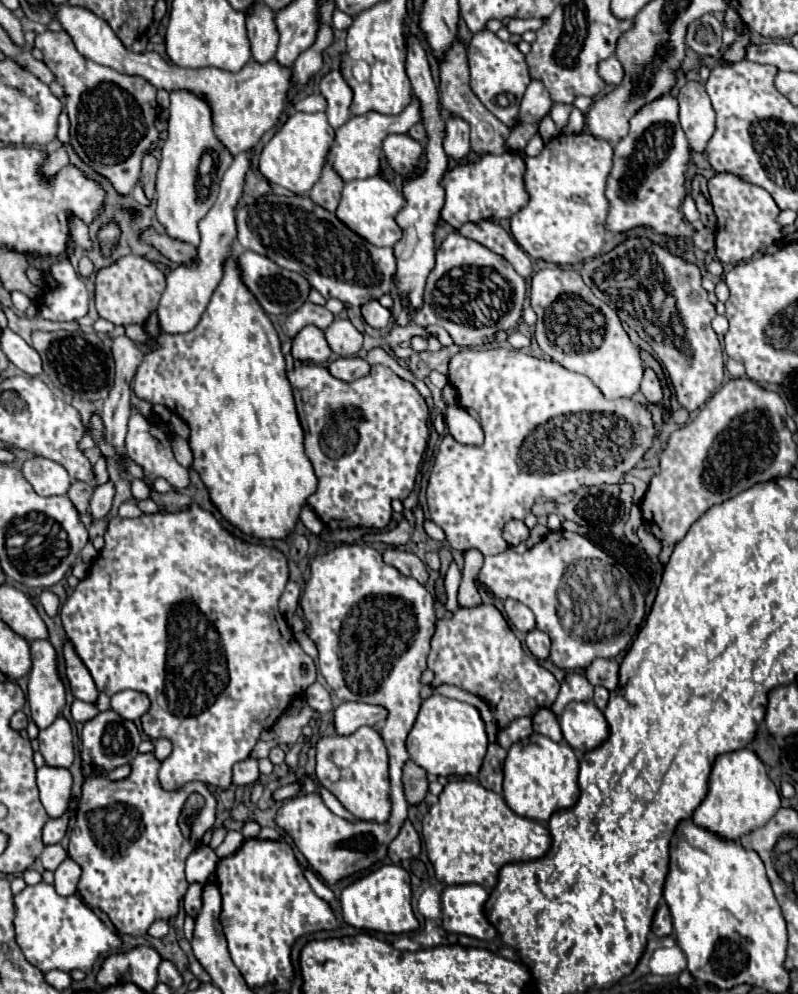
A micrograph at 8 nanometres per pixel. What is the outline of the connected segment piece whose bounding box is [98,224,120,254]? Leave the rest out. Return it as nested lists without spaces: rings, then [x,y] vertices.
[[[108,224],[106,228],[102,228],[100,232],[98,232],[98,236],[100,236],[100,244],[102,244],[102,252],[104,254],[108,254],[108,248],[118,240],[118,236],[120,236],[120,232],[118,232],[118,228],[114,226],[114,224]]]

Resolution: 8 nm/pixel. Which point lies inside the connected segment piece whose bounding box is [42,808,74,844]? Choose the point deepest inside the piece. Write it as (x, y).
(55, 829)

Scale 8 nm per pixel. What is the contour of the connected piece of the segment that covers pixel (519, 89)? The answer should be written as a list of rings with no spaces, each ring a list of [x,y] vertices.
[[[484,30],[472,36],[468,44],[468,60],[470,60],[470,86],[478,96],[478,100],[506,126],[514,126],[522,94],[530,84],[524,54],[518,50],[516,44],[502,42],[496,34]]]

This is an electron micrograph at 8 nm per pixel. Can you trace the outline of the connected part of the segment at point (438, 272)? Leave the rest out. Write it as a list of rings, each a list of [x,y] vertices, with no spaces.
[[[452,232],[442,240],[436,252],[436,266],[426,282],[424,306],[412,316],[412,320],[418,326],[442,326],[458,346],[482,346],[490,342],[498,328],[512,330],[518,326],[524,296],[524,278],[502,256],[458,232]]]

